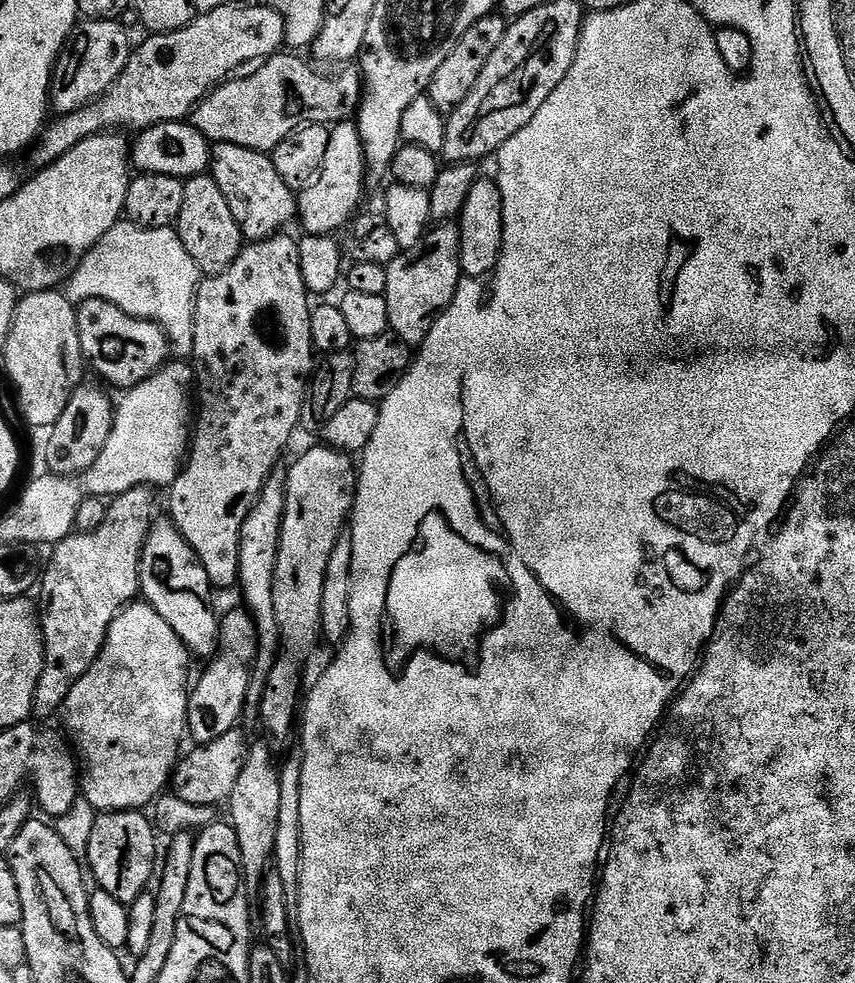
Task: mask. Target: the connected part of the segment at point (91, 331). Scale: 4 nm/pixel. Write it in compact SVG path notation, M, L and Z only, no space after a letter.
M102 298L86 300L76 309L78 336L82 342L84 359L96 367L96 372L104 380L109 380L119 390L138 386L163 368L170 360L168 335L157 324L149 320L139 320L126 310L118 310Z

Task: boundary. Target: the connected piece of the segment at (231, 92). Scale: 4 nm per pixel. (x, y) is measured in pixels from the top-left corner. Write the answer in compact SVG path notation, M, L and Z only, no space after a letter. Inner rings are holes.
M284 55L268 57L253 76L229 78L212 89L192 113L191 124L212 144L233 144L270 154L288 135L308 124L331 126L355 117L366 91L355 67L345 67L337 76L323 76L300 57L303 55Z

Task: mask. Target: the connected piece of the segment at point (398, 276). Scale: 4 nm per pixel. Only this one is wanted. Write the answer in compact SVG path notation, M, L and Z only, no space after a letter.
M444 222L433 227L417 248L401 251L400 256L386 266L383 298L389 311L391 335L409 346L423 344L436 319L456 297L461 279L460 229L455 223Z

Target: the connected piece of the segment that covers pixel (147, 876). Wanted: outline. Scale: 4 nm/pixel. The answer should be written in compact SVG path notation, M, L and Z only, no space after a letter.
M140 810L130 812L106 812L97 815L94 822L94 830L90 833L90 846L86 857L86 864L92 867L92 876L97 880L99 891L106 894L114 894L118 902L129 905L138 898L153 883L154 873L158 868L158 856L156 860L156 838L158 839L157 829L153 821Z

